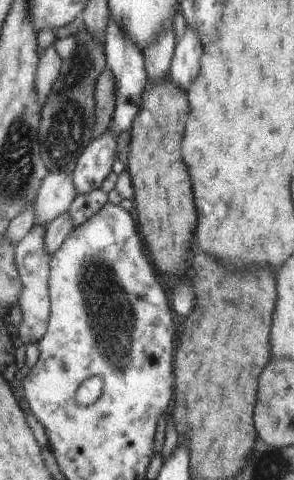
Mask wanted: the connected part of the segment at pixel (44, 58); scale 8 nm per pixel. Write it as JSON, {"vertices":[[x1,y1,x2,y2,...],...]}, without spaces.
{"vertices":[[52,45,45,49,45,52,38,57,38,63,35,73,35,90,37,92,38,102,45,104,47,96,53,88,53,83,59,76,61,70,62,58,57,54,57,50]]}

